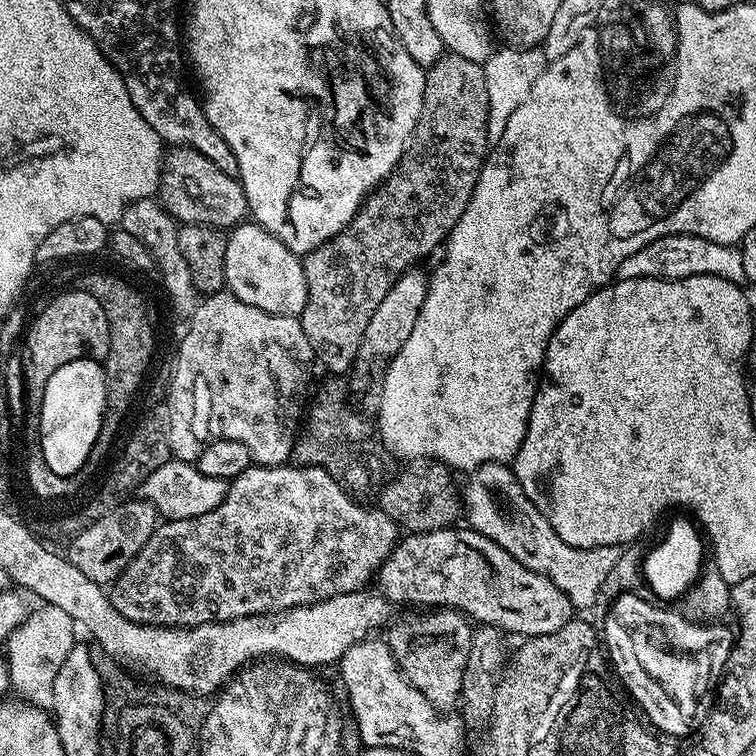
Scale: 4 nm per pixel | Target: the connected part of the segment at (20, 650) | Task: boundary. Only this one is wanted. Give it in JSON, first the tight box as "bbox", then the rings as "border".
{"bbox":[4,604,76,710],"border":[[[53,604],[39,607],[34,608],[27,619],[11,632],[4,647],[13,691],[29,704],[46,710],[52,705],[55,675],[76,643],[76,625],[65,611],[58,610]]]}

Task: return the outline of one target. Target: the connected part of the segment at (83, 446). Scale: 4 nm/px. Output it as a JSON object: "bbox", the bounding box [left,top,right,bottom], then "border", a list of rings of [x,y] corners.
{"bbox":[40,360,108,477],"border":[[[75,360],[66,362],[59,370],[54,370],[50,382],[46,382],[46,390],[42,398],[42,418],[40,419],[40,445],[42,458],[46,458],[46,465],[59,477],[76,476],[85,471],[90,450],[100,433],[104,421],[104,407],[106,406],[106,390],[108,379],[104,376],[104,365],[99,360]]]}

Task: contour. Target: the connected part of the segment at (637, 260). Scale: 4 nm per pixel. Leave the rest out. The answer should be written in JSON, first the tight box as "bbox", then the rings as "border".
{"bbox":[616,236,746,285],"border":[[[663,236],[638,250],[638,254],[630,254],[622,266],[618,266],[616,276],[621,280],[630,278],[658,278],[659,280],[681,280],[691,276],[717,276],[724,278],[738,285],[743,285],[746,281],[746,270],[742,266],[742,254],[740,248],[730,244],[719,244],[710,242],[706,238],[697,236]]]}

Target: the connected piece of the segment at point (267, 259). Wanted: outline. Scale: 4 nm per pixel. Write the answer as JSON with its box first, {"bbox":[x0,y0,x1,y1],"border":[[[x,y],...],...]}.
{"bbox":[224,222,306,317],"border":[[[241,222],[227,233],[224,288],[246,306],[258,306],[270,314],[300,317],[306,306],[304,261],[274,234],[255,222]]]}

